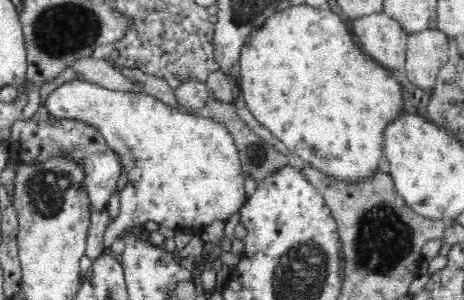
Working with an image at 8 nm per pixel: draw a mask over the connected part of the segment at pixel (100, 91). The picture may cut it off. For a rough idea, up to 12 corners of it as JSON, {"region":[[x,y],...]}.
{"region":[[141,89],[41,98],[126,170],[106,251],[152,220],[201,229],[246,201],[232,135]]}

